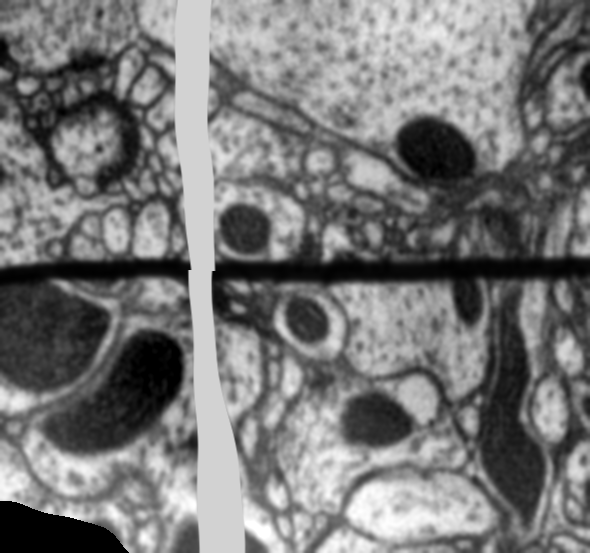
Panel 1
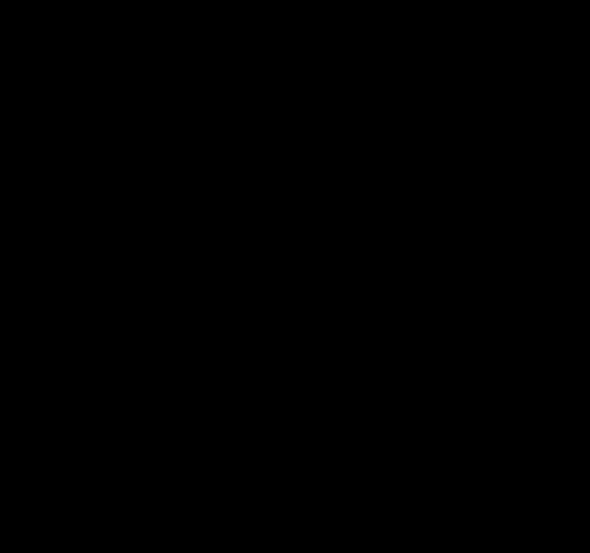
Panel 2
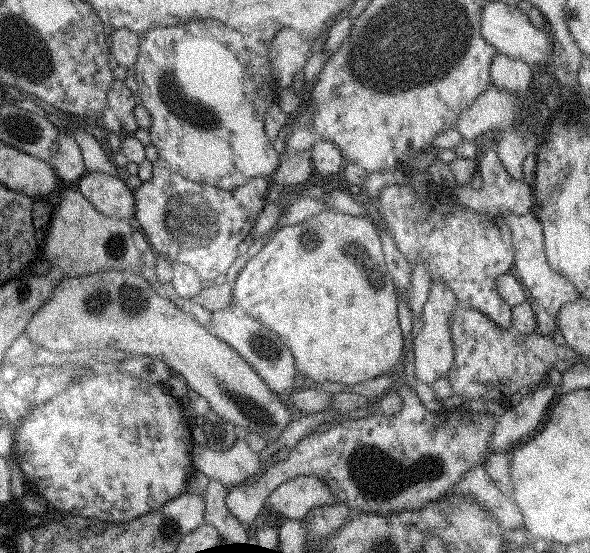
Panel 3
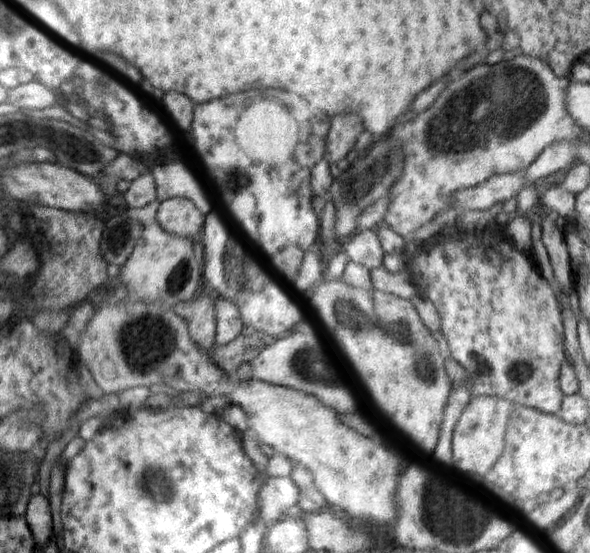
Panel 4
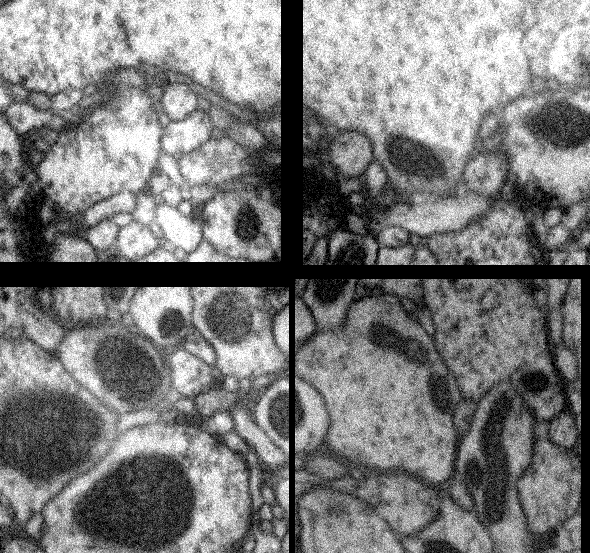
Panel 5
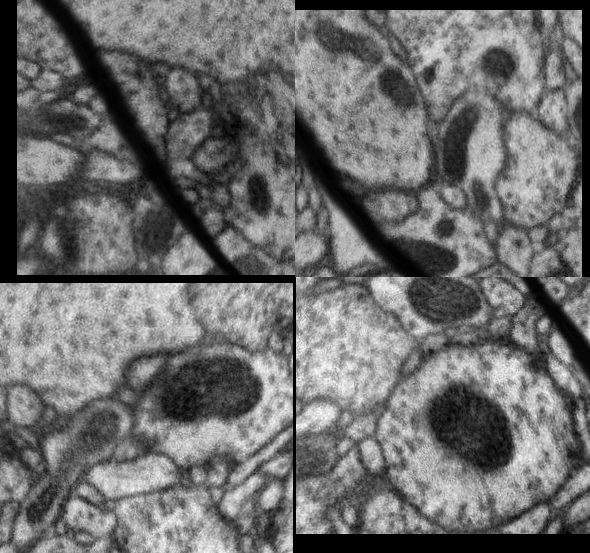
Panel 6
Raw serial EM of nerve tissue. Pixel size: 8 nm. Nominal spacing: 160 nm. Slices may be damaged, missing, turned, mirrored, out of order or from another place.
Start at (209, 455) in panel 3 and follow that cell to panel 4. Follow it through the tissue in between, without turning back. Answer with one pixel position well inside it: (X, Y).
(279, 494)

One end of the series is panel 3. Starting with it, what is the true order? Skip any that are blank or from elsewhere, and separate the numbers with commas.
3, 4, 6, 5, 1

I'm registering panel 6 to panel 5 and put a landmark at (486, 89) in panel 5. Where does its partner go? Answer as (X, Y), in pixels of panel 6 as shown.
(157, 352)

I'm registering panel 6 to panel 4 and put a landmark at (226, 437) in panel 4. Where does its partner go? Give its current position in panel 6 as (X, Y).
(533, 382)

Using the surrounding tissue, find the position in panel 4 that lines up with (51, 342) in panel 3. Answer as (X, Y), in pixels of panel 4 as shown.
(101, 378)

